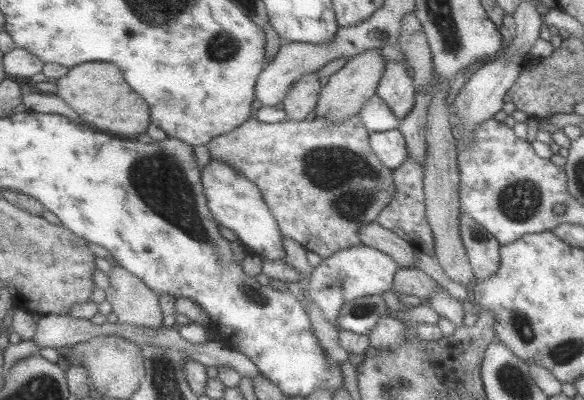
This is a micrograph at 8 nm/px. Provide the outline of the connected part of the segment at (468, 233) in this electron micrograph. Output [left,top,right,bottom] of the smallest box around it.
[460,213,500,279]

